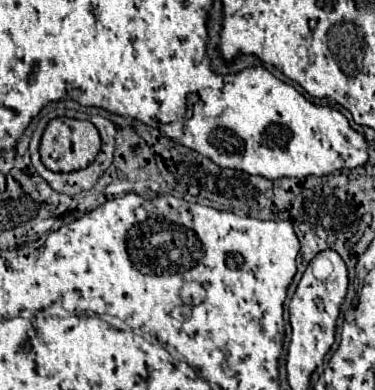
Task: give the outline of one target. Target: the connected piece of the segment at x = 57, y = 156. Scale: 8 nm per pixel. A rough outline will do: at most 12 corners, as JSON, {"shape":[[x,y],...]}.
{"shape":[[55,118],[41,138],[53,172],[81,170],[101,150],[87,120]]}

